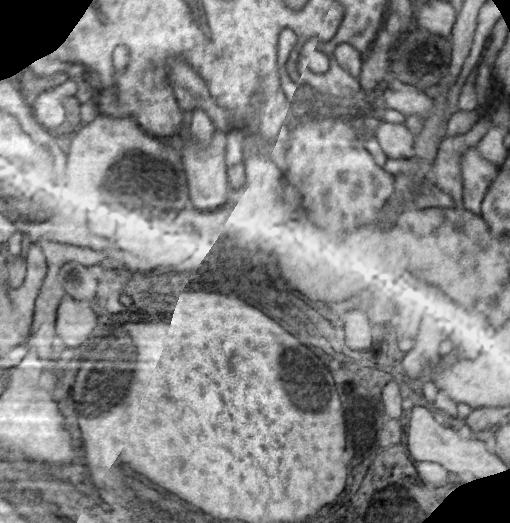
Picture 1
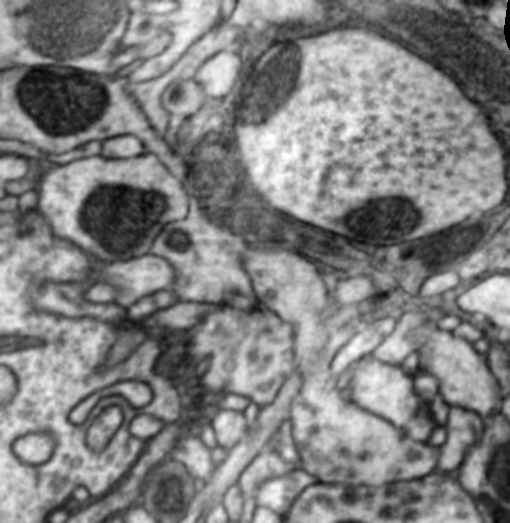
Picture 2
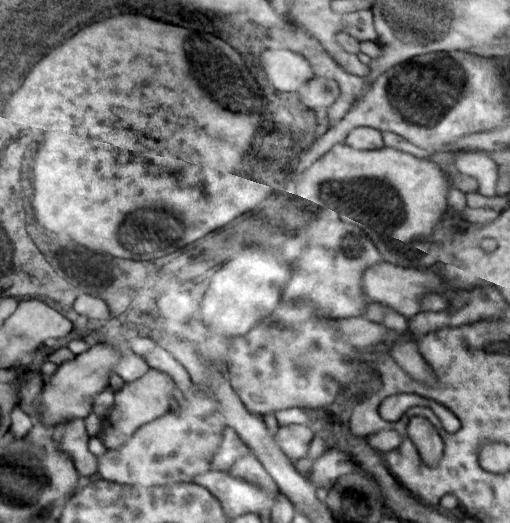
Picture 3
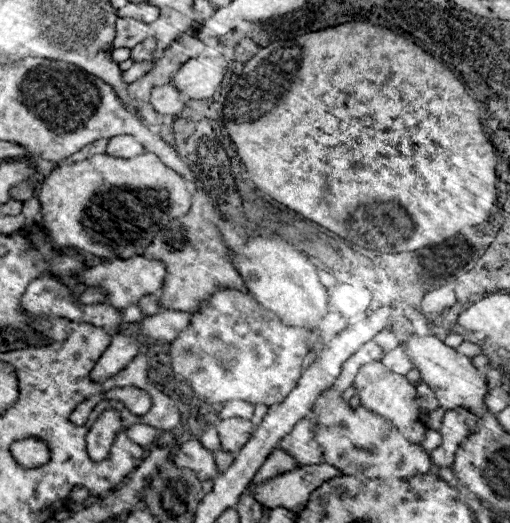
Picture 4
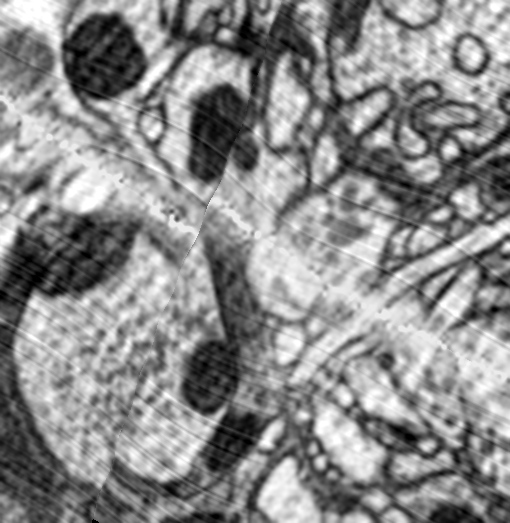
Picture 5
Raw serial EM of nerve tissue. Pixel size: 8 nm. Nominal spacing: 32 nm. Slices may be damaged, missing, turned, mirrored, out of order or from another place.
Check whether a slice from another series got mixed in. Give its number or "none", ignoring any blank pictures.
none

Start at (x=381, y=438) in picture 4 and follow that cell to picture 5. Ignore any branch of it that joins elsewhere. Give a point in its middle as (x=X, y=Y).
(x=420, y=364)

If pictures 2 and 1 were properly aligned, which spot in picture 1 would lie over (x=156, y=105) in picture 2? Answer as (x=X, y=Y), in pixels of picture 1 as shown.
(x=72, y=256)

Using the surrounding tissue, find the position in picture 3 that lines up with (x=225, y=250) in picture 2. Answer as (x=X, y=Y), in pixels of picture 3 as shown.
(x=304, y=255)

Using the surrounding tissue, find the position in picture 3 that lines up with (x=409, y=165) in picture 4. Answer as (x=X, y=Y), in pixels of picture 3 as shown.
(x=121, y=172)

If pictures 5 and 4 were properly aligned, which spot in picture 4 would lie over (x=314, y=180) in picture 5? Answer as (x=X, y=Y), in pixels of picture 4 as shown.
(x=179, y=317)

